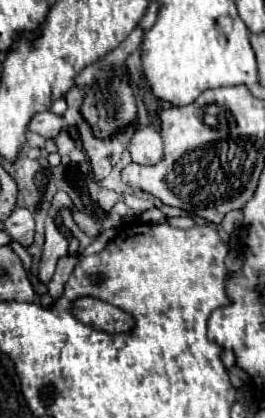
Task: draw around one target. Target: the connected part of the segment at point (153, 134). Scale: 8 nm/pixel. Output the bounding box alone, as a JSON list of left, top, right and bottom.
[129,126,163,164]

